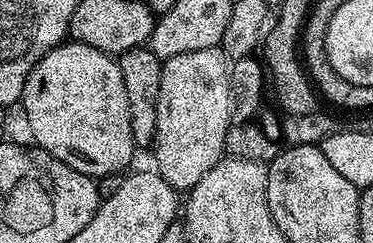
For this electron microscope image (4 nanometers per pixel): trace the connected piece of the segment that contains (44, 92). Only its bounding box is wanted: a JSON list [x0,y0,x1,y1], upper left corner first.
[21,40,136,180]

